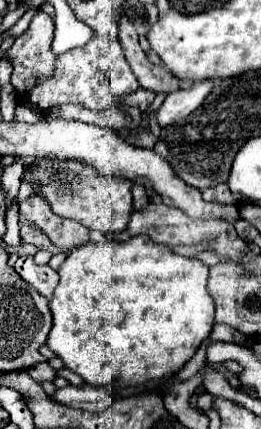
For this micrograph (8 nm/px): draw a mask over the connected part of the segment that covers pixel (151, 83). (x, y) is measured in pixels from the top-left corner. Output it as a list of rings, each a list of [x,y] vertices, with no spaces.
[[[123,16],[121,18],[121,24],[119,24],[119,38],[121,38],[121,46],[125,50],[125,56],[127,56],[127,62],[131,64],[131,70],[135,72],[139,84],[155,94],[163,92],[163,94],[169,94],[173,90],[171,86],[171,74],[163,68],[163,66],[157,66],[153,64],[147,54],[141,50],[139,46],[139,40],[137,40],[137,32],[133,28],[133,24]]]

